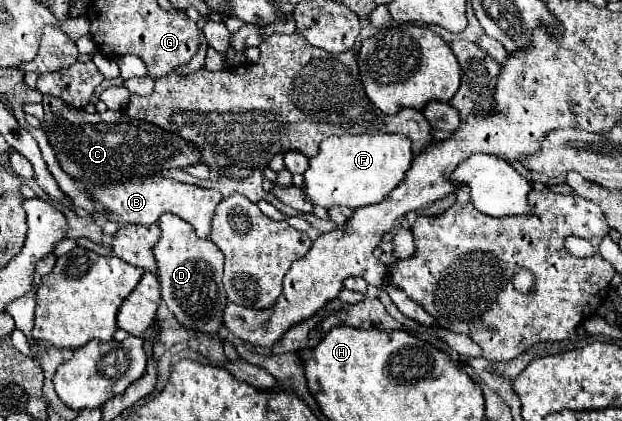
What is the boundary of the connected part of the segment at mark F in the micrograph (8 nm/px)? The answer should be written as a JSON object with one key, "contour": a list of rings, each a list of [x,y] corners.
{"contour":[[[359,134],[359,136],[329,136],[321,142],[319,154],[309,160],[305,176],[305,194],[313,204],[323,208],[379,204],[409,172],[413,162],[411,140],[401,134]]]}

